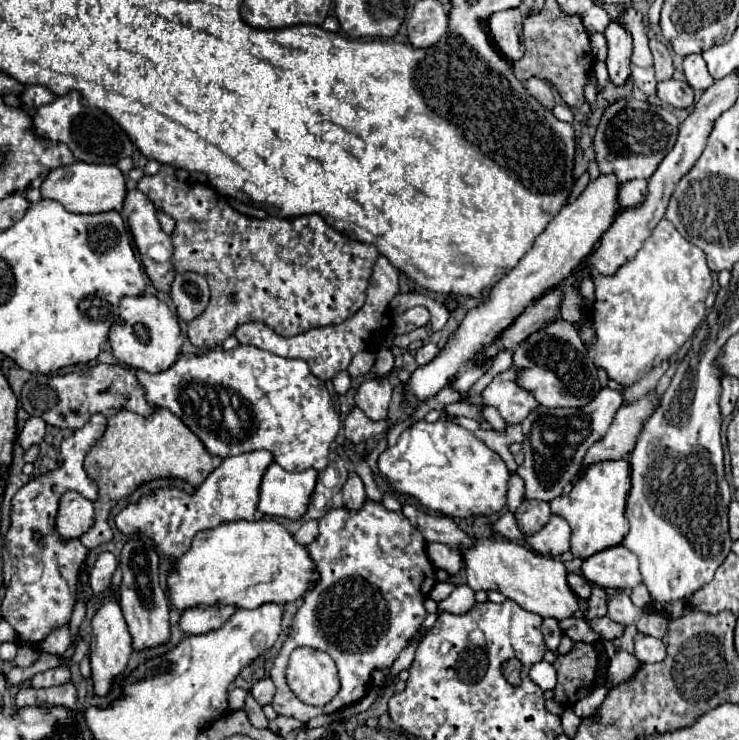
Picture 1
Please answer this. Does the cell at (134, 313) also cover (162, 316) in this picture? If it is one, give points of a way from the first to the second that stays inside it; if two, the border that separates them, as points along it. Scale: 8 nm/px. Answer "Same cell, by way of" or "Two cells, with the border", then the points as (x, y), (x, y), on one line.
Same cell, by way of (162, 315)

